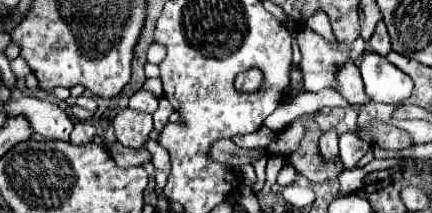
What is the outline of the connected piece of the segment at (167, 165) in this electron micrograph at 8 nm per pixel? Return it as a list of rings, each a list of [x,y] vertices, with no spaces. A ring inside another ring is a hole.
[[[145,145],[145,148],[148,149],[152,156],[152,164],[154,167],[162,170],[166,174],[170,173],[171,170],[171,162],[170,162],[170,157],[169,153],[166,152],[154,152],[156,151],[155,148],[157,149],[157,145]]]

